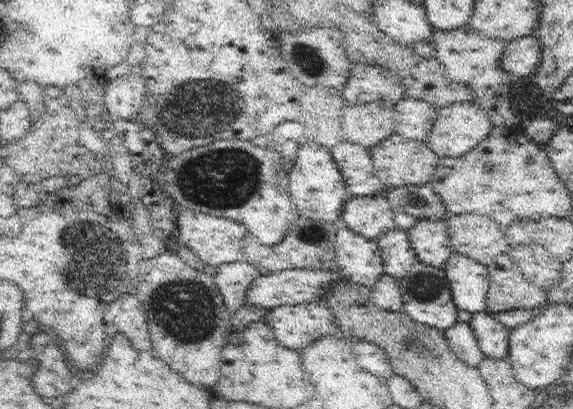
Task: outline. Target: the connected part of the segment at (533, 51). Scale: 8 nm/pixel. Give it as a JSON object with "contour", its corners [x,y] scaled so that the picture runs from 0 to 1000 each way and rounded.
{"contour":[[[934,83],[897,98],[873,142],[873,161],[892,188],[932,186],[942,152],[942,117]]]}

